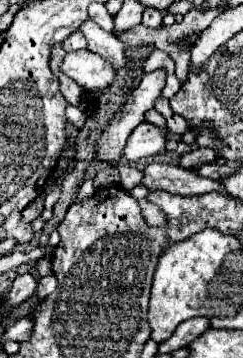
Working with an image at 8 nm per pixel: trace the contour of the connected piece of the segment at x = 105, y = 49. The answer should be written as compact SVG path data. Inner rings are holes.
M85 20L77 30L81 34L85 34L91 52L101 54L109 62L113 62L115 68L121 68L127 64L125 62L125 44L113 32L101 30L93 20Z

